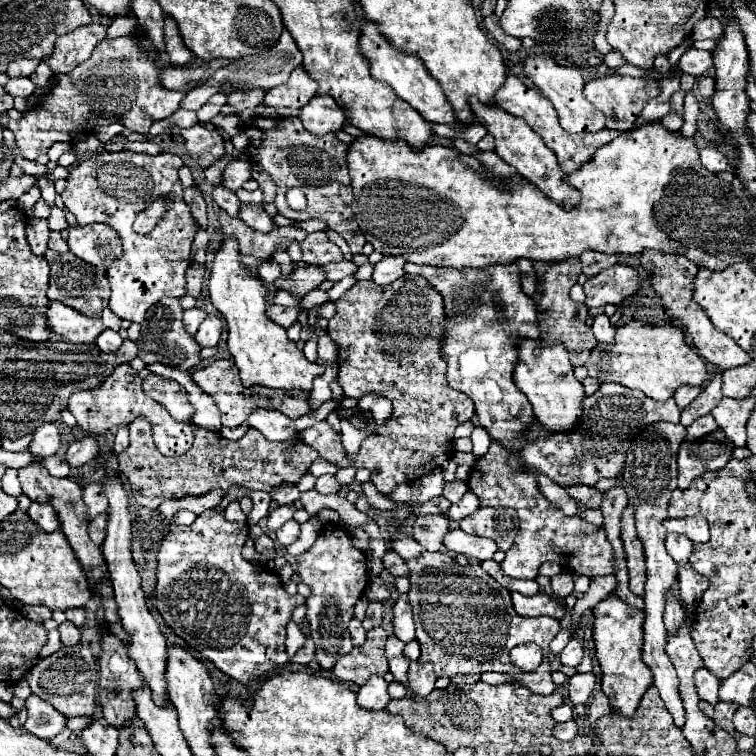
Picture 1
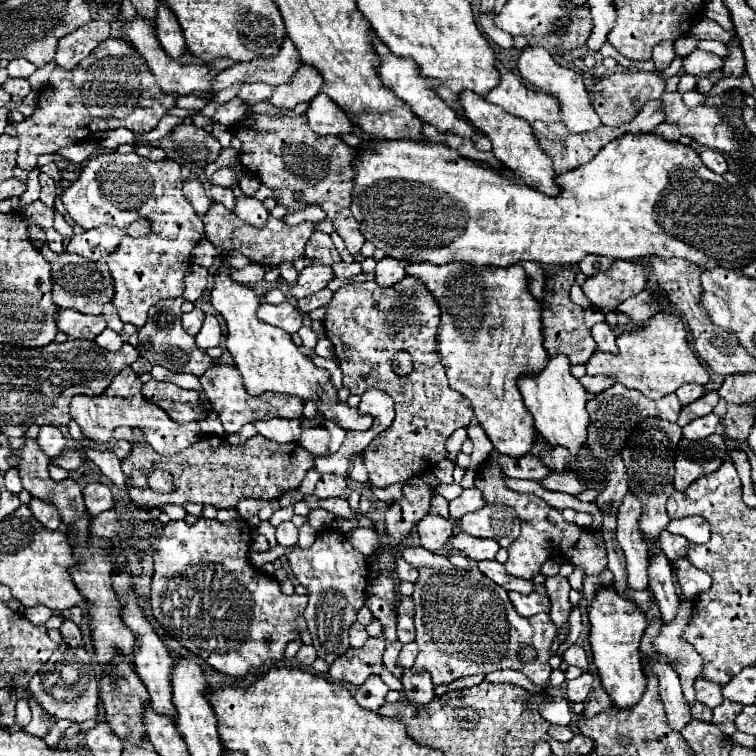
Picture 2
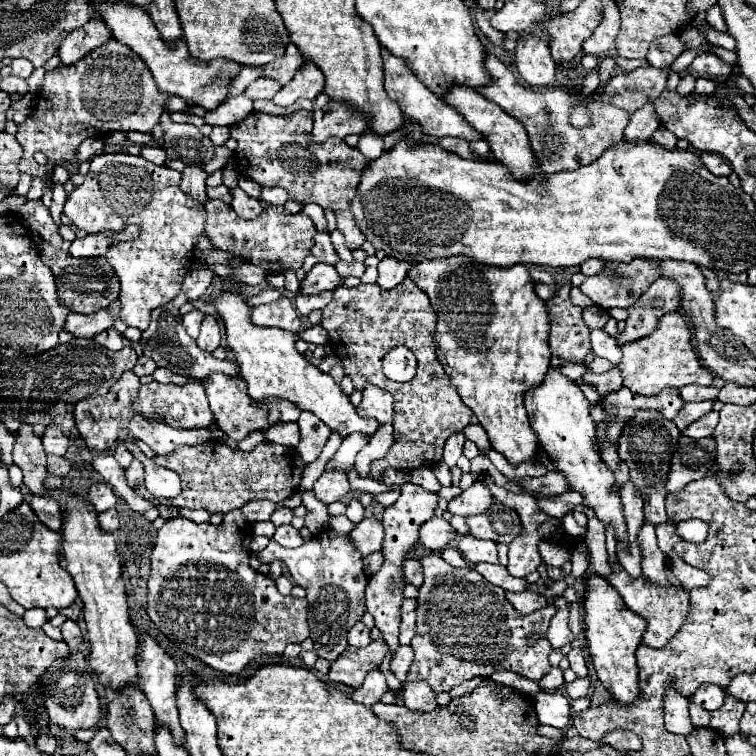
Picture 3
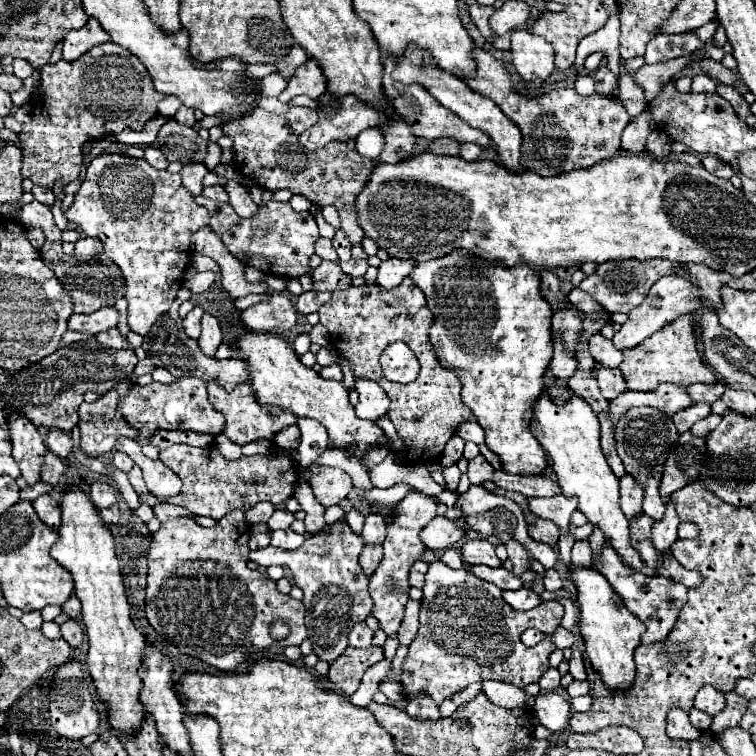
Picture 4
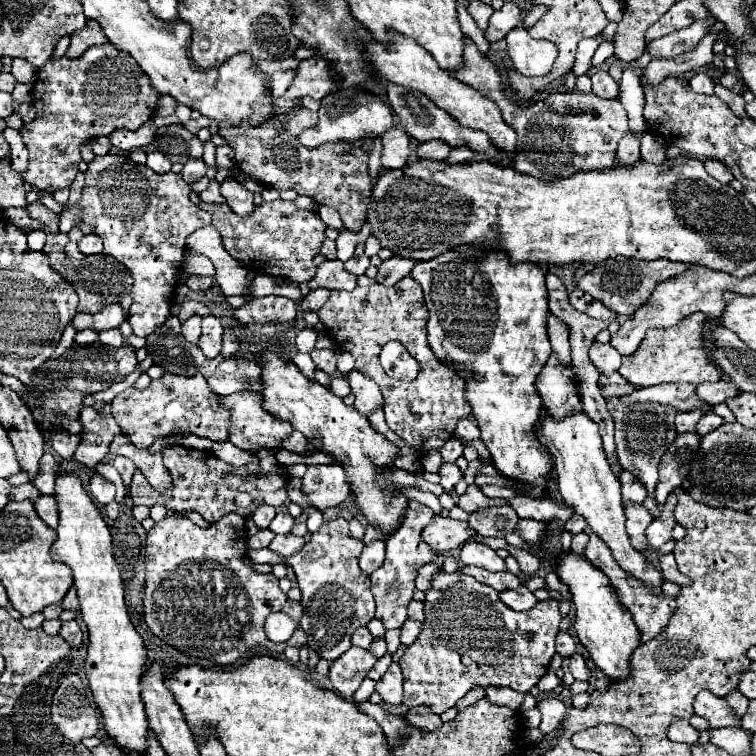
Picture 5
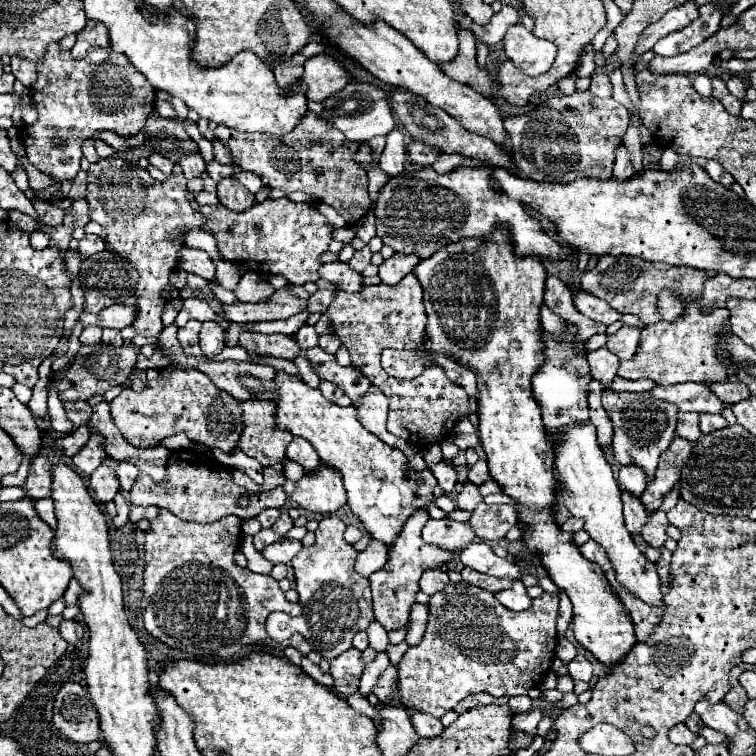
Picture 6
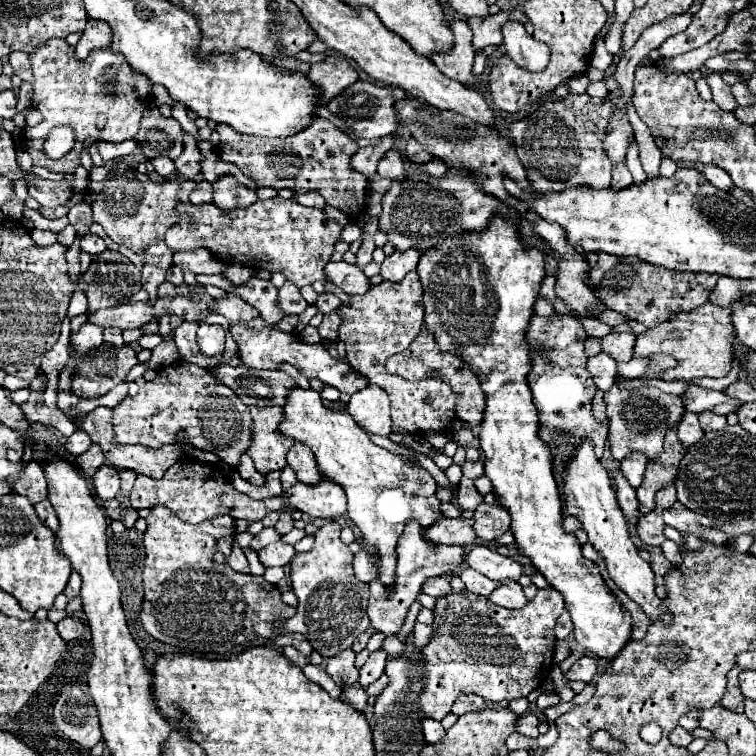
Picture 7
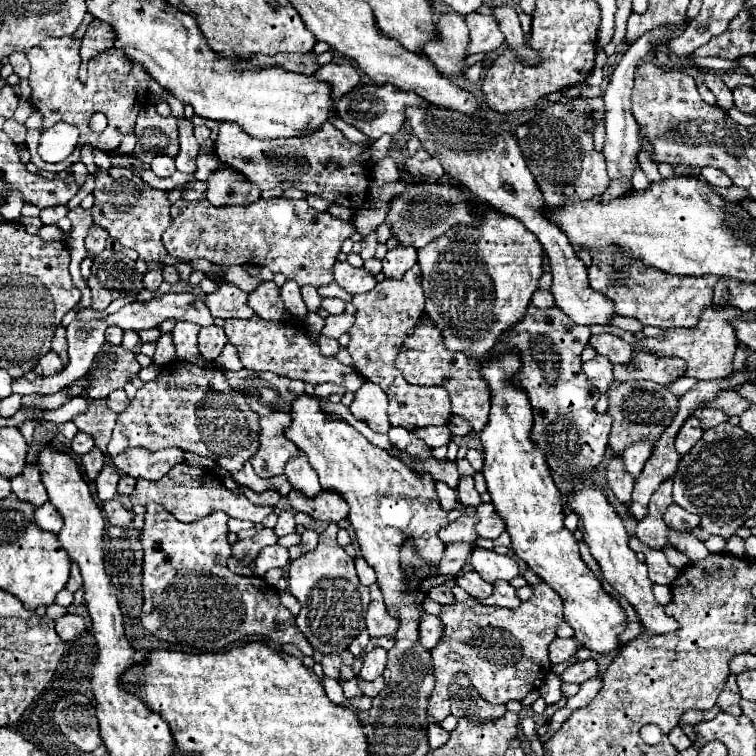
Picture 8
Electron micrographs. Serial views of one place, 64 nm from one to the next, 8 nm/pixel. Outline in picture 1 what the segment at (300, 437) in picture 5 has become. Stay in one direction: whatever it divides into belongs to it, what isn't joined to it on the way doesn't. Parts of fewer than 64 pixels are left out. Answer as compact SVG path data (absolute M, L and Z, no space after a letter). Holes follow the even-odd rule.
M258 408L250 414L248 424L256 430L260 430L268 440L292 440L298 436L298 428L294 424L292 418L280 414L280 412L272 412L272 410L264 410Z

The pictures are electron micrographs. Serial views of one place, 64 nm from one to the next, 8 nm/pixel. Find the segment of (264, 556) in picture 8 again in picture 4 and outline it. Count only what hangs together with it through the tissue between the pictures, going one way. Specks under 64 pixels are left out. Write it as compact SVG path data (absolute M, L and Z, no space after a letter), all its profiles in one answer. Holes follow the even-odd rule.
M276 530L272 532L272 546L282 548L282 550L296 550L304 542L302 534L296 534L294 530Z

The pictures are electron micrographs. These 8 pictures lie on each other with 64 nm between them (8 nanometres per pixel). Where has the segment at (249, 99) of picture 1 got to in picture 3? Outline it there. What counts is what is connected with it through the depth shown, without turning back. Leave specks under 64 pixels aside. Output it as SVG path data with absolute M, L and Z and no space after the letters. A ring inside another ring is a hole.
M258 78L256 82L252 82L252 84L246 88L244 96L250 98L250 100L274 98L274 94L276 94L280 88L282 88L282 86L280 86L278 82L272 82L272 80L268 80L268 78Z

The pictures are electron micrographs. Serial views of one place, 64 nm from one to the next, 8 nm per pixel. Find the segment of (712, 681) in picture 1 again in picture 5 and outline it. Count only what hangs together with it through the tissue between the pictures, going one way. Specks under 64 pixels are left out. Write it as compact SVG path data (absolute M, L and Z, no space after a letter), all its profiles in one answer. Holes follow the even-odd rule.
M702 690L694 702L694 714L708 720L710 728L740 728L740 718L732 712L724 698L716 698L712 692Z

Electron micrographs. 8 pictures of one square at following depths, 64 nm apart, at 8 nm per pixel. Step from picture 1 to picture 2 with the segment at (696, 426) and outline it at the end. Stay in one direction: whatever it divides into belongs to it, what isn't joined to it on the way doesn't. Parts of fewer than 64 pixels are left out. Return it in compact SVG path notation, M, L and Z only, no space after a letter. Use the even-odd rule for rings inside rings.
M706 414L702 418L692 420L692 424L684 426L682 428L682 434L688 440L702 440L702 438L714 434L716 428L718 428L718 424L720 424L720 418L716 414Z

